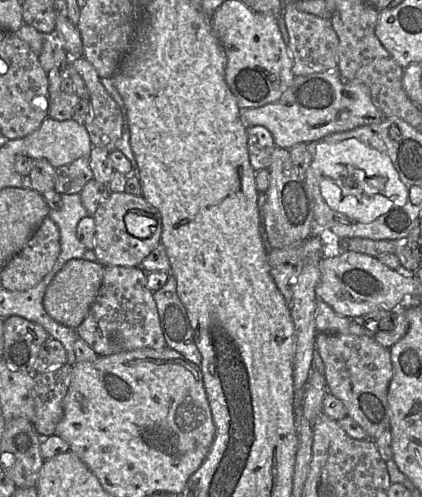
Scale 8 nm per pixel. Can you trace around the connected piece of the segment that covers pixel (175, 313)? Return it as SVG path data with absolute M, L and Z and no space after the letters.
M169 275L165 285L153 293L153 299L167 347L200 367L202 356L194 341L187 311L177 295L173 275Z

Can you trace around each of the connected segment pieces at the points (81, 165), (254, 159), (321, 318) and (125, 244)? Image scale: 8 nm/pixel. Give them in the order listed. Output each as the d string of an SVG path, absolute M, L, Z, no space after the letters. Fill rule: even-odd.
M83 156L56 169L55 188L59 194L80 193L93 178L89 157Z
M264 126L247 127L249 160L255 171L267 169L276 147L271 132Z
M317 298L316 329L318 333L344 335L371 335L364 325L358 325L353 318L336 313L328 304Z
M125 191L111 192L99 205L98 209L93 214L93 219L95 220L96 227L93 250L98 262L102 266L138 267L161 240L162 223L160 214L142 195L134 196ZM132 209L139 209L150 213L151 218L156 221L155 231L150 237L139 239L128 233L124 223L124 216Z

